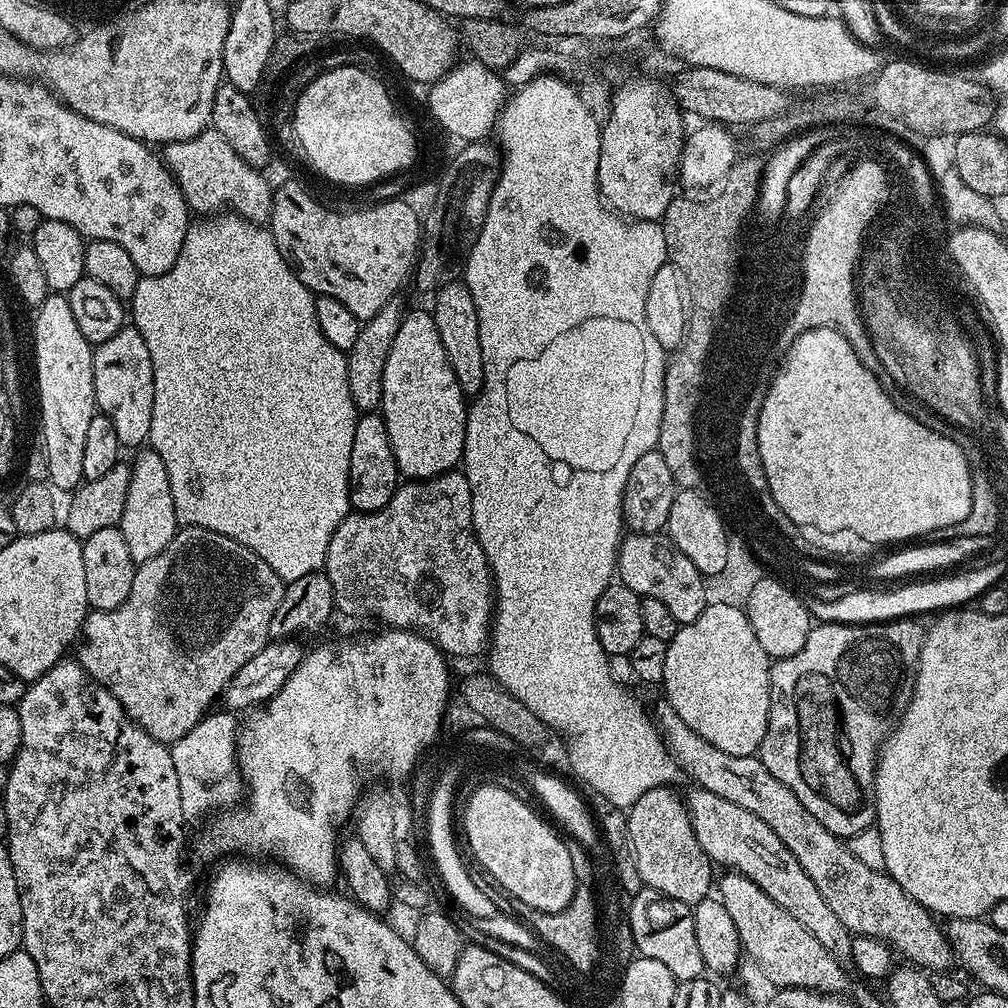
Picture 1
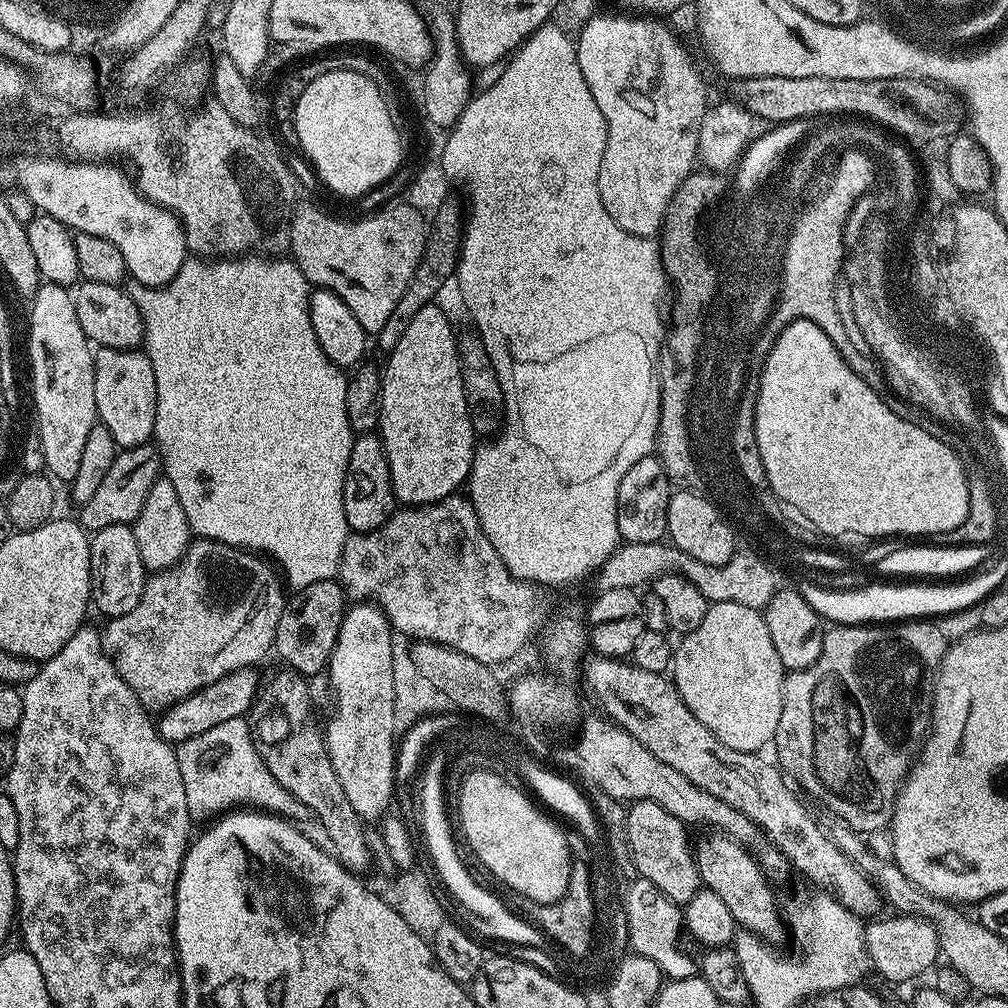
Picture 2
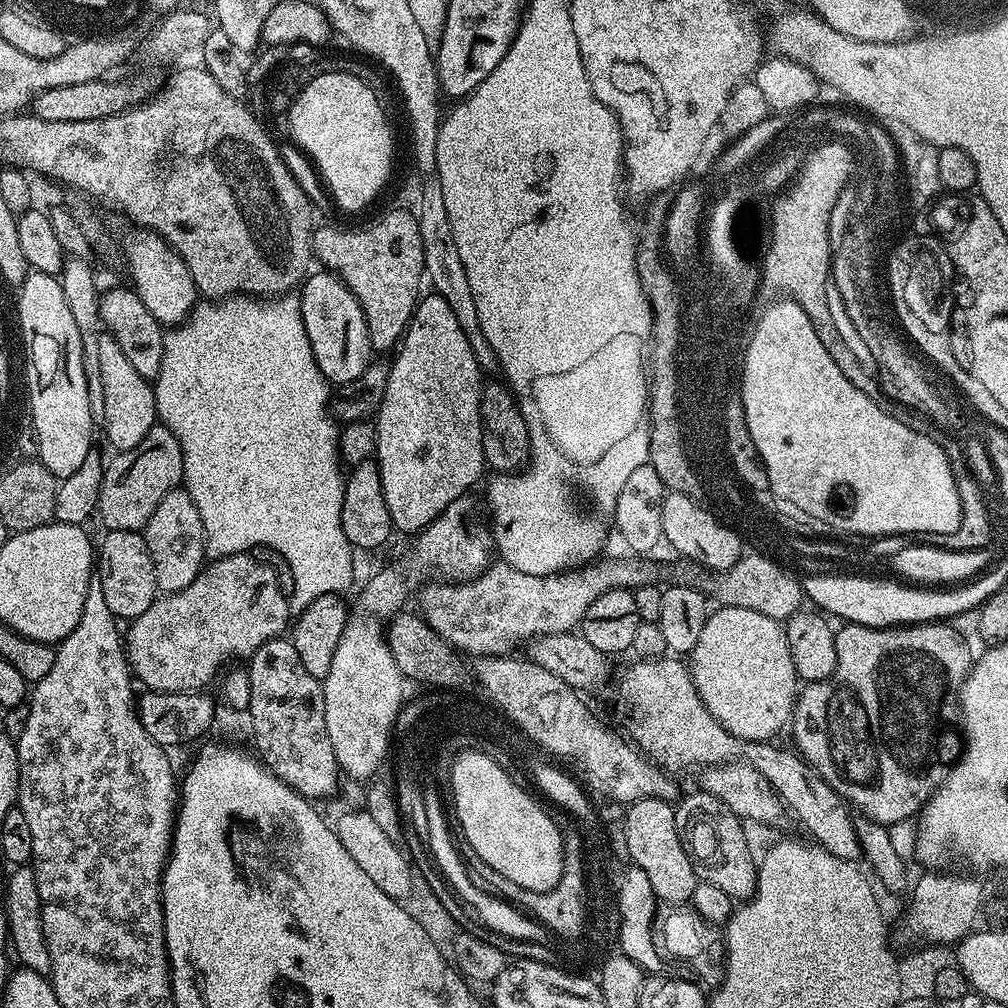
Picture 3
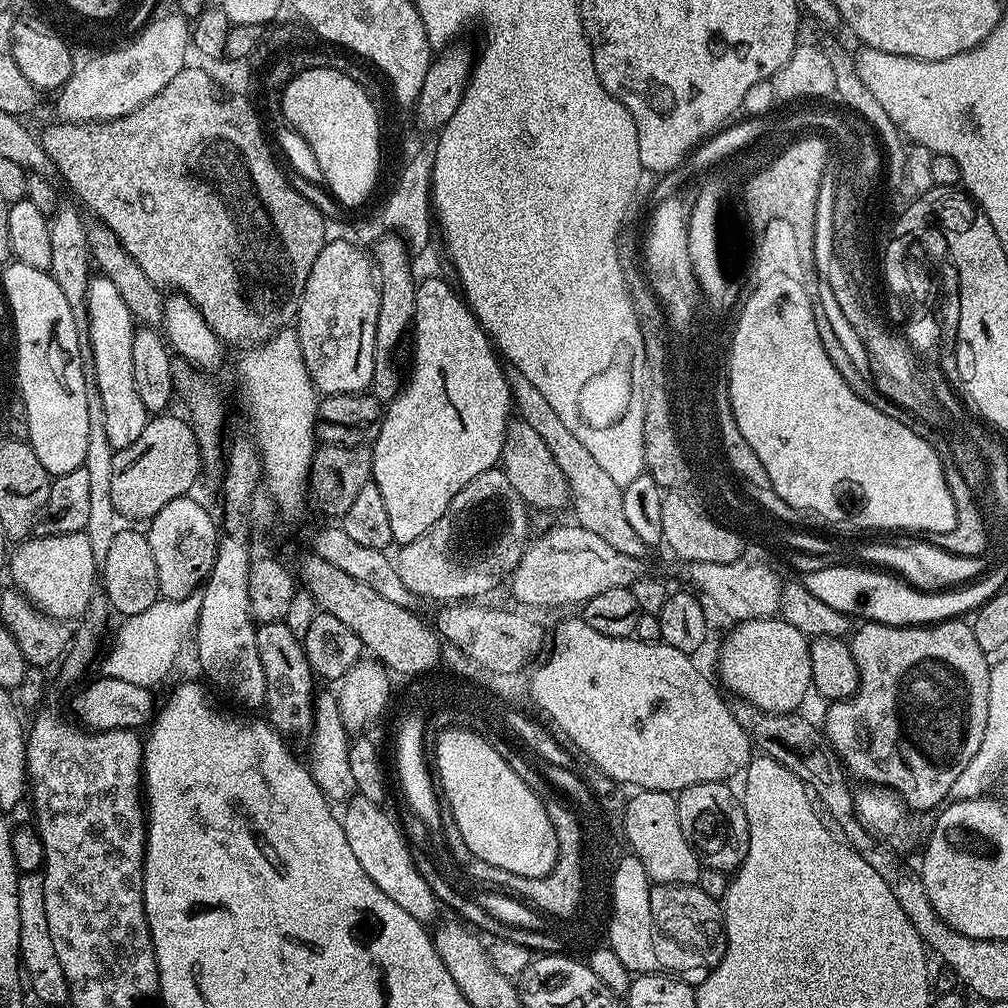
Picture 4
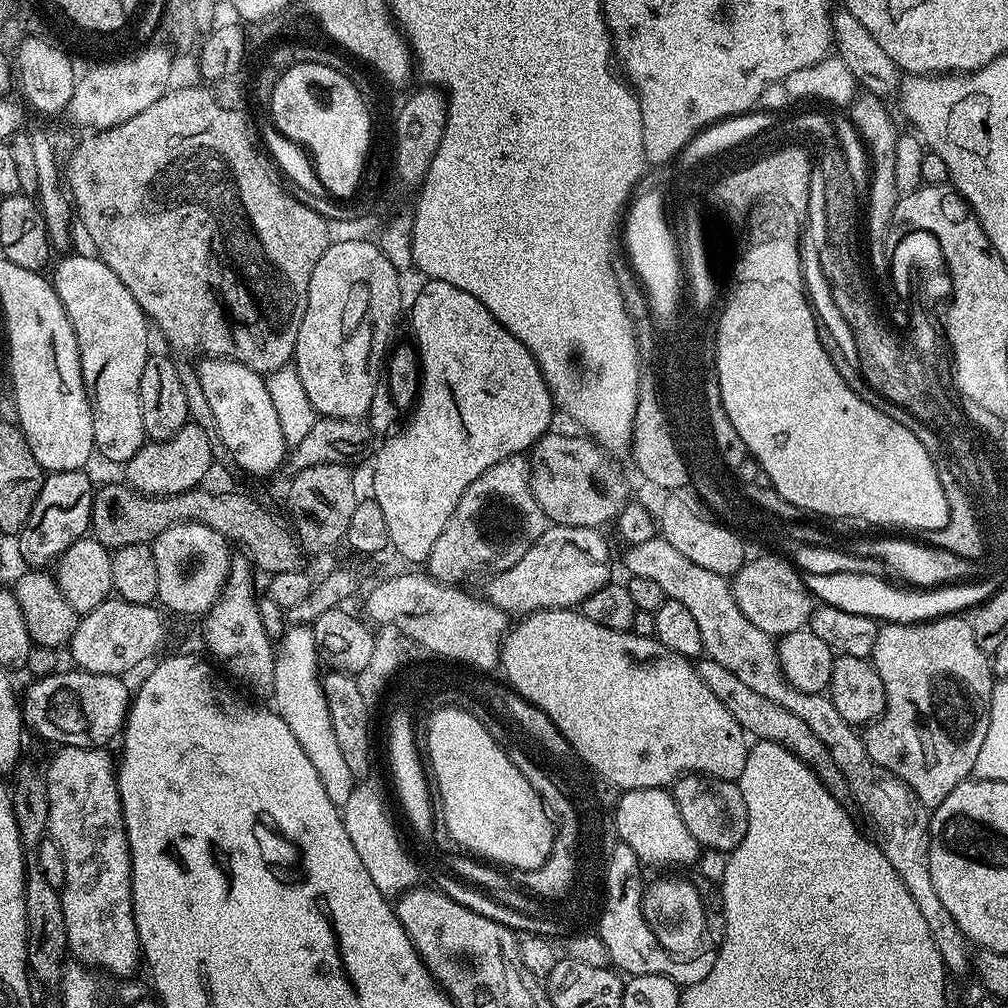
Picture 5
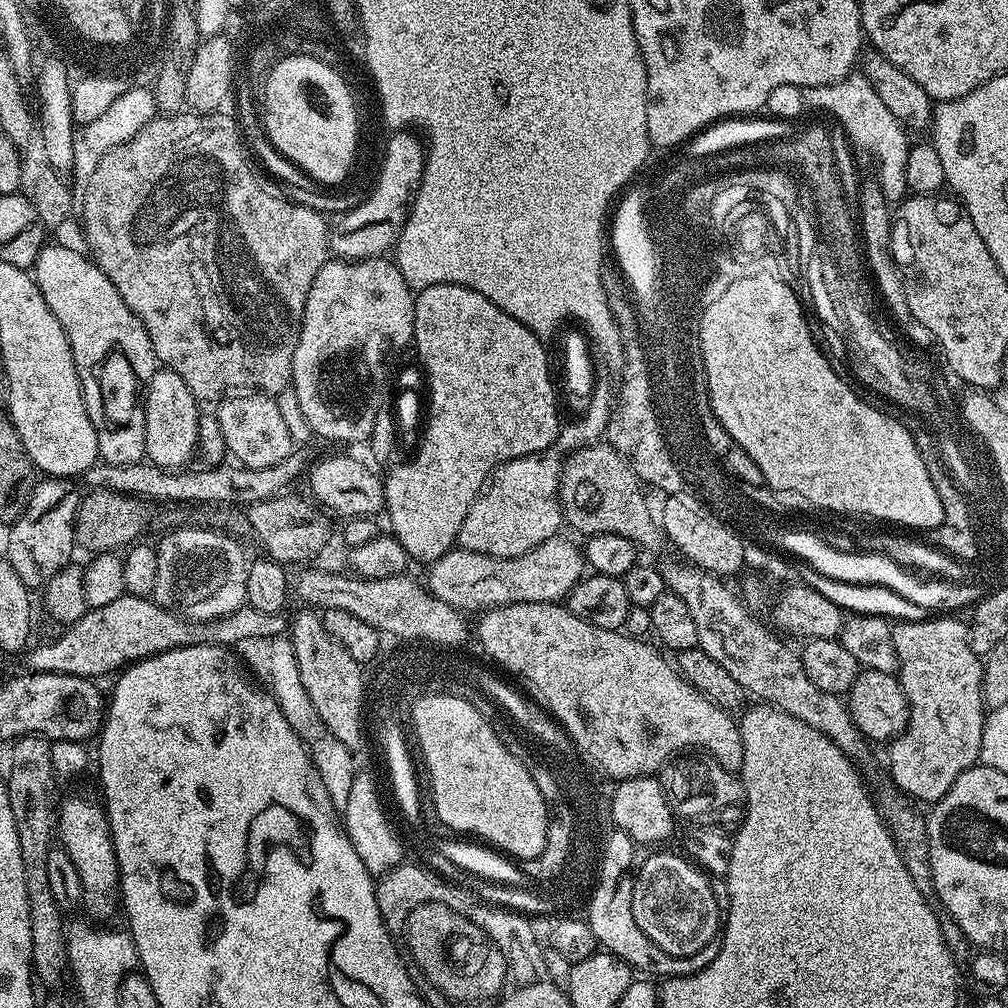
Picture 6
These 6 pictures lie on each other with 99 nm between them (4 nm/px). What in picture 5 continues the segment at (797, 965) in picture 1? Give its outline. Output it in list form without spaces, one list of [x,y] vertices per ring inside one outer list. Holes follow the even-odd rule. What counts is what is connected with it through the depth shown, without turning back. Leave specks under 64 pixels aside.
[[[688,774],[674,785],[676,805],[680,807],[686,830],[694,834],[701,849],[713,848],[719,852],[733,852],[742,842],[748,825],[748,811],[742,798],[739,783],[734,780],[717,780],[703,774]]]

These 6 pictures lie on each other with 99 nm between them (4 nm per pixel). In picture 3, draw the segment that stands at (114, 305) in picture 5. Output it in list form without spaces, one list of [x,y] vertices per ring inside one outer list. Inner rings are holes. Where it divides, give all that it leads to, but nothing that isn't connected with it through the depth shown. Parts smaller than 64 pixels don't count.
[[[101,335],[99,341],[99,371],[102,373],[103,405],[105,418],[102,425],[104,436],[113,444],[116,452],[134,450],[146,434],[158,423],[156,414],[156,390],[144,377],[134,370],[134,365],[122,354],[122,346],[110,335]]]

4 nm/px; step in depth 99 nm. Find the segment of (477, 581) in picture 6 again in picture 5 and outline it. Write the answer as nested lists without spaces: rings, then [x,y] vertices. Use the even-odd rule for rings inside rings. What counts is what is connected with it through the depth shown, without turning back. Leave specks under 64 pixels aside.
[[[552,524],[510,570],[495,573],[487,581],[486,599],[509,614],[541,612],[547,608],[575,609],[583,605],[584,599],[594,594],[594,590],[613,579],[612,556],[600,535],[595,528]]]

